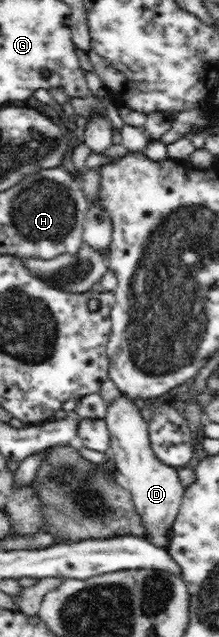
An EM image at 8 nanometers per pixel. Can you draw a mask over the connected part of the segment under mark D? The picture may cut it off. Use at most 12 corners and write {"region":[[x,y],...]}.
{"region":[[134,400],[105,417],[145,539],[168,550],[185,487],[152,451]]}

